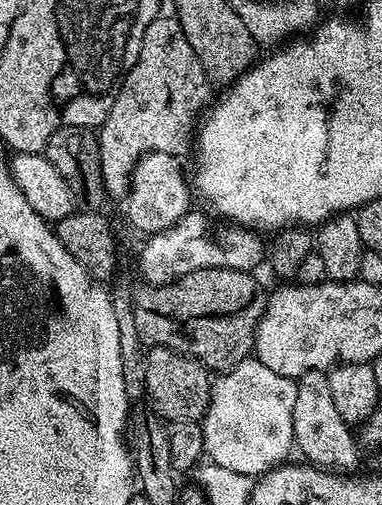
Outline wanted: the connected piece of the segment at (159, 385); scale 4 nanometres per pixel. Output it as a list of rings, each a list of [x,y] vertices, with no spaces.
[[[151,348],[145,359],[145,396],[151,399],[150,411],[170,422],[200,422],[207,413],[211,397],[212,373],[193,356],[186,356],[168,348]]]

